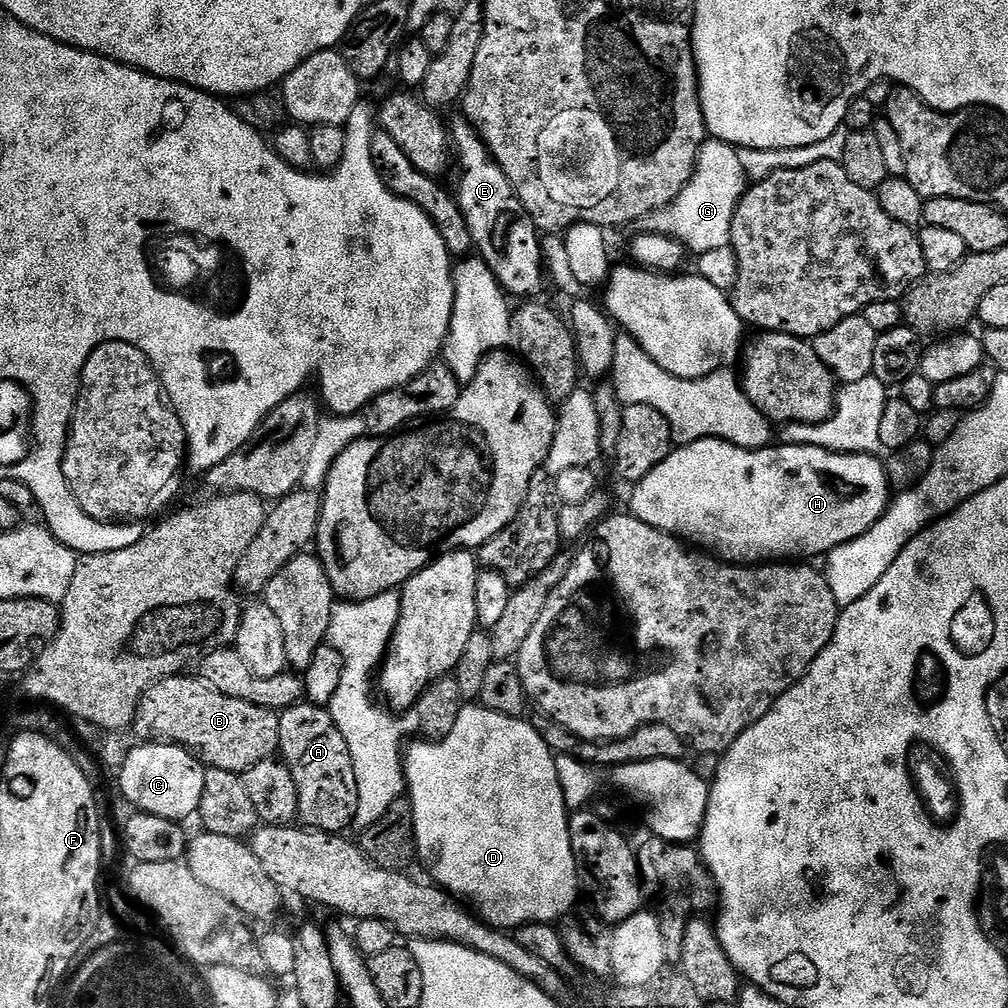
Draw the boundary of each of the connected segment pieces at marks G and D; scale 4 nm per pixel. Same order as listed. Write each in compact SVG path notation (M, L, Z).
M705 139L690 182L682 190L682 194L674 198L674 202L647 217L647 231L677 240L692 254L729 247L732 242L734 214L745 191L746 177L738 162L736 148L725 140Z
M466 706L458 714L454 730L450 730L446 738L435 742L423 742L424 744L409 743L403 755L406 796L412 805L413 832L416 835L416 855L419 863L422 862L428 867L428 872L432 875L431 883L435 887L443 888L449 896L467 902L484 923L501 930L515 930L528 924L555 925L556 920L563 921L569 915L567 912L576 904L576 891L579 893L582 888L576 871L574 850L570 846L568 829L570 811L563 800L562 787L559 785L558 773L555 770L556 756L552 749L546 746L543 738L536 733L535 727L526 721L524 718L494 714L483 706Z

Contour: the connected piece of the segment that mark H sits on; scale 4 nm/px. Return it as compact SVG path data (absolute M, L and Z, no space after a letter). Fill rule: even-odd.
M696 440L693 444L677 447L662 463L654 466L654 470L650 470L650 474L646 474L646 478L635 481L633 488L636 489L632 492L631 515L646 522L646 526L654 526L658 530L668 532L677 540L687 542L697 549L707 550L711 555L727 563L756 566L761 562L784 562L789 558L800 562L805 558L812 558L808 556L821 555L820 557L823 557L838 546L866 534L866 530L870 530L870 526L874 526L874 522L878 522L878 518L882 518L882 514L887 510L890 503L890 489L883 459L863 452L828 452L825 448L815 448L805 444L781 443L780 448L776 447L739 448L724 440Z

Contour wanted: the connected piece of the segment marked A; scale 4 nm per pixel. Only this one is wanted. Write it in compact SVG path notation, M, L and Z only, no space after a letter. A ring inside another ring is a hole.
M301 702L279 713L279 718L279 751L282 753L284 763L292 769L294 786L298 786L299 823L309 830L343 833L344 827L355 821L358 810L358 782L354 778L354 762L350 758L350 746L346 746L346 738L342 738L332 713L317 704Z

